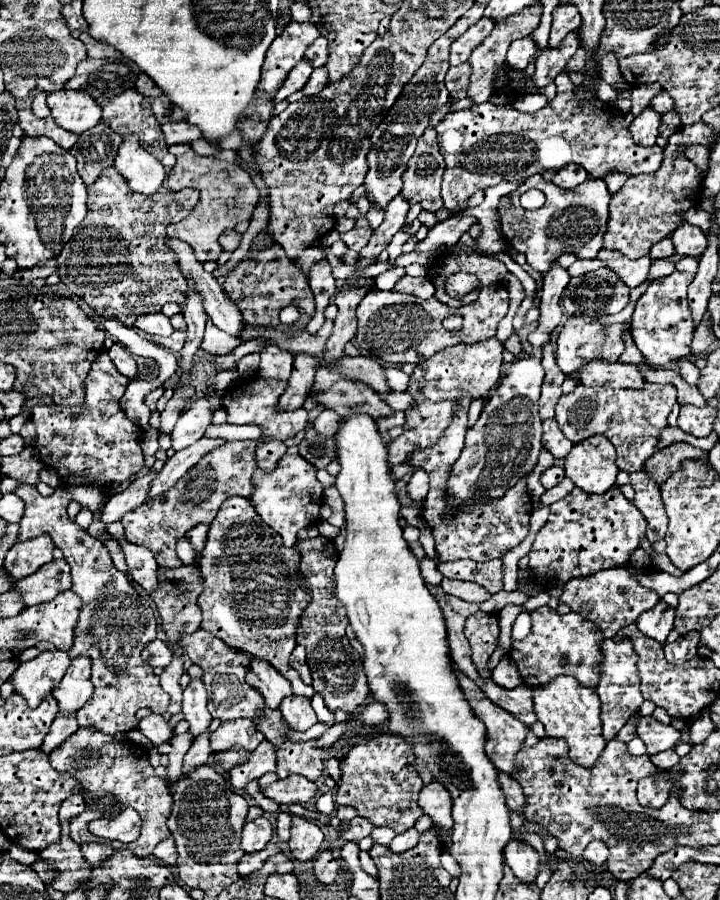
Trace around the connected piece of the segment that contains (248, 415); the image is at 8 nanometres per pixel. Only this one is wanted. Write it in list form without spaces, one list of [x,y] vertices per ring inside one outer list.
[[[250,375],[250,377],[238,377],[232,381],[232,385],[224,391],[222,397],[222,407],[228,413],[228,423],[234,425],[260,425],[266,431],[266,441],[270,439],[280,439],[286,441],[294,437],[298,431],[302,431],[308,425],[308,411],[298,409],[298,411],[278,411],[278,393],[284,393],[286,381],[270,381],[266,377]]]

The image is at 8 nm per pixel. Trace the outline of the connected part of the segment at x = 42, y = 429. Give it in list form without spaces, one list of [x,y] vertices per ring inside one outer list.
[[[100,353],[85,379],[85,400],[82,406],[62,407],[36,405],[30,421],[36,425],[36,449],[40,461],[52,467],[64,485],[120,485],[132,473],[144,467],[140,449],[140,427],[134,425],[120,407],[120,397],[130,381],[122,377],[108,353]]]

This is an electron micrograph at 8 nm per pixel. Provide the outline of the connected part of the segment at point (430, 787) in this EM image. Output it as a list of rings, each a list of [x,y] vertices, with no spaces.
[[[432,781],[422,787],[420,791],[420,807],[426,815],[430,815],[442,829],[452,829],[454,821],[450,817],[450,793],[438,785],[438,781]]]

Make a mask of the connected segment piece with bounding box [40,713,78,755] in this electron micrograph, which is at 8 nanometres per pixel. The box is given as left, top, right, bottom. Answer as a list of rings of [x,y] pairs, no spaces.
[[[58,713],[58,717],[54,719],[44,743],[42,743],[42,751],[48,755],[52,749],[56,749],[62,741],[66,741],[74,731],[78,729],[78,721],[76,721],[76,713],[70,713],[70,717],[62,717]]]

